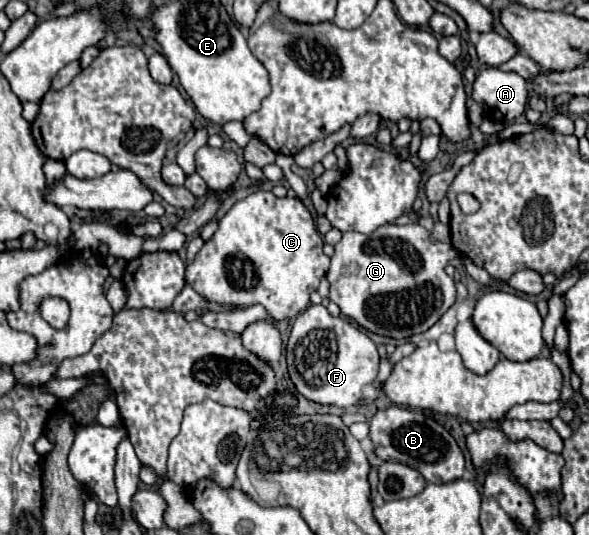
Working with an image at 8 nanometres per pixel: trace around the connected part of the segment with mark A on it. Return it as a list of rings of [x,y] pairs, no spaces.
[[[487,67],[477,75],[471,97],[483,107],[485,119],[511,123],[523,115],[529,89],[519,73],[505,73],[497,67]]]

